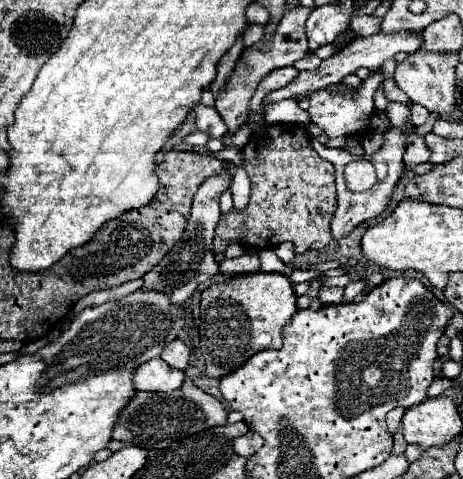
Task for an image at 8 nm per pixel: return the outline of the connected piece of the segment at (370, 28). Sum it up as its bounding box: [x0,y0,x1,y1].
[350,17,382,35]

